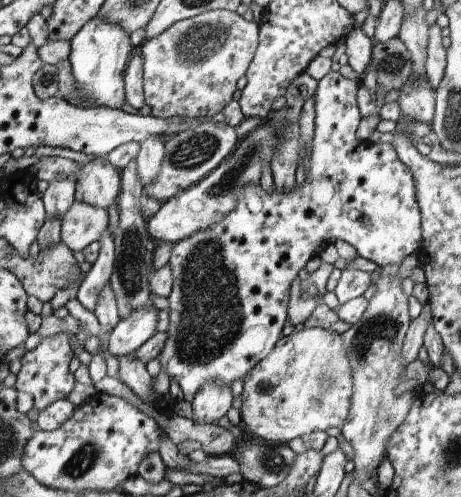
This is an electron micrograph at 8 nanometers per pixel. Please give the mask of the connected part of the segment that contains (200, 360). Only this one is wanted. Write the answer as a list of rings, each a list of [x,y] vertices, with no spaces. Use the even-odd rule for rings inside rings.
[[[331,70],[320,81],[314,95],[315,119],[314,119],[314,139],[312,141],[311,160],[309,164],[309,179],[306,176],[305,183],[301,189],[295,187],[290,192],[278,192],[276,189],[271,193],[266,193],[260,184],[249,184],[242,187],[238,196],[236,208],[226,215],[222,220],[205,230],[197,232],[195,235],[182,239],[174,243],[171,257],[169,258],[172,267],[173,285],[171,293],[168,295],[170,301],[167,311],[170,315],[170,323],[167,331],[167,341],[160,353],[160,365],[169,372],[171,379],[177,379],[184,393],[184,399],[192,401],[195,392],[201,387],[202,383],[209,380],[221,380],[231,385],[235,379],[243,378],[248,375],[264,357],[271,353],[276,343],[281,339],[283,327],[288,322],[287,304],[294,293],[291,293],[291,285],[297,281],[297,273],[304,267],[311,267],[323,251],[336,239],[347,241],[355,247],[357,253],[369,261],[374,261],[378,266],[401,265],[401,262],[411,253],[419,251],[422,238],[420,209],[415,197],[416,185],[413,174],[408,165],[405,165],[399,158],[397,150],[391,143],[371,142],[367,140],[357,140],[355,132],[362,120],[356,95],[360,88],[360,81],[353,81],[343,77],[340,72]]]

